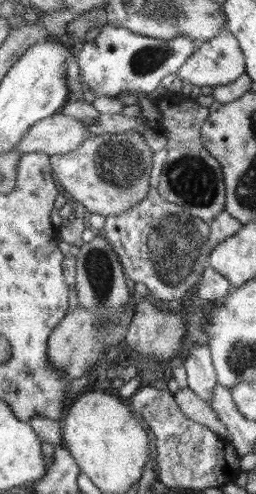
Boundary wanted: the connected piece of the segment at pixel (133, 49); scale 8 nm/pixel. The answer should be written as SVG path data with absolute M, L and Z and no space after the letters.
M105 24L94 40L83 41L76 47L74 56L79 63L79 78L85 88L89 88L96 97L115 98L123 92L143 92L147 95L153 92L165 76L179 72L197 47L195 40L183 34L169 40L149 38Z

